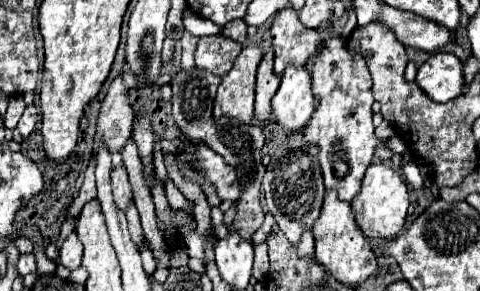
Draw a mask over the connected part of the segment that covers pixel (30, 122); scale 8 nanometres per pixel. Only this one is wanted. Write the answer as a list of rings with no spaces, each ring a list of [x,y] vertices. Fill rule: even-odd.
[[[28,106],[28,108],[24,110],[20,122],[18,122],[18,130],[20,130],[20,134],[22,134],[24,138],[28,138],[28,136],[32,134],[32,130],[34,130],[34,126],[36,126],[36,118],[38,118],[36,106]]]

